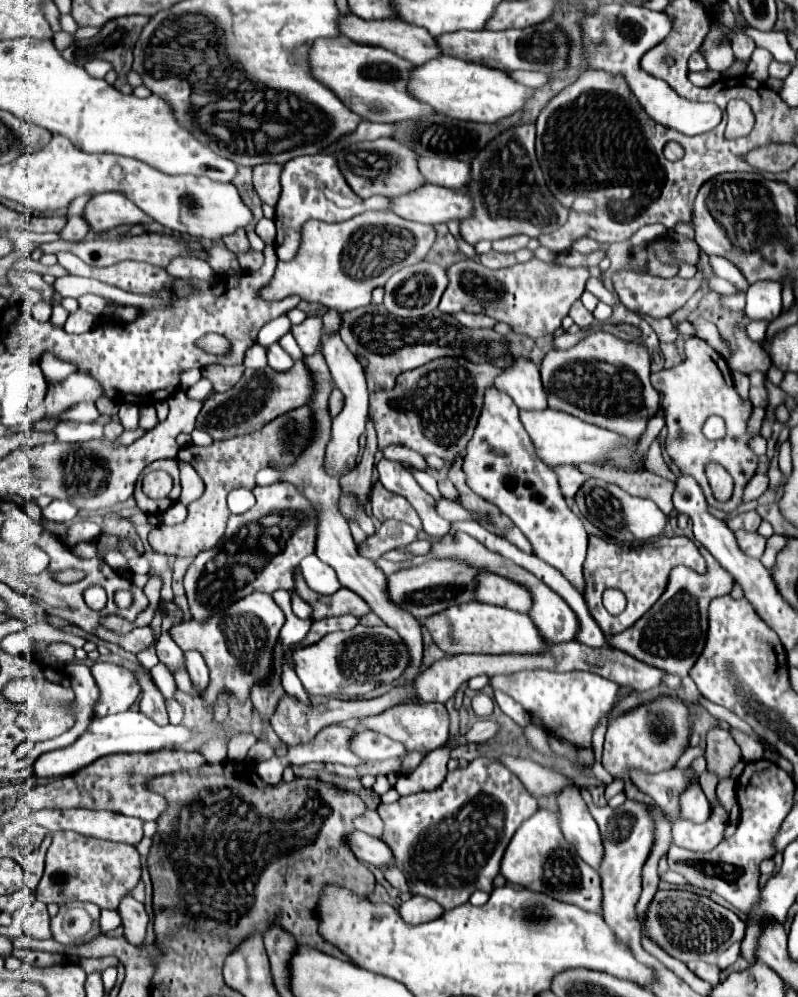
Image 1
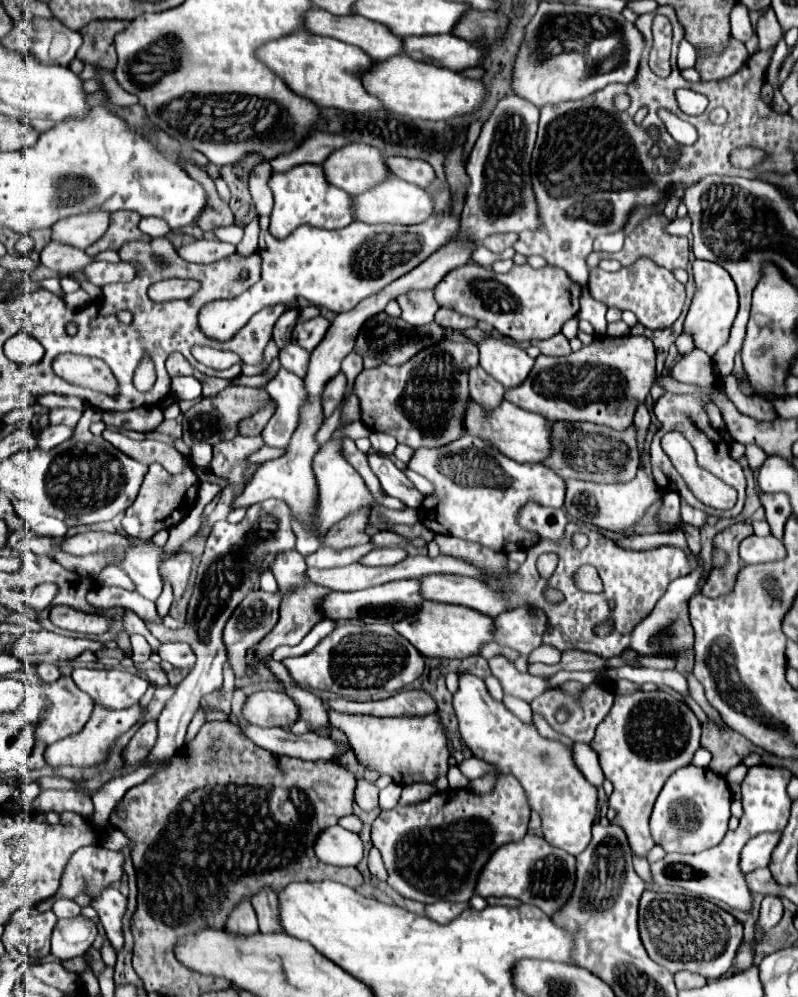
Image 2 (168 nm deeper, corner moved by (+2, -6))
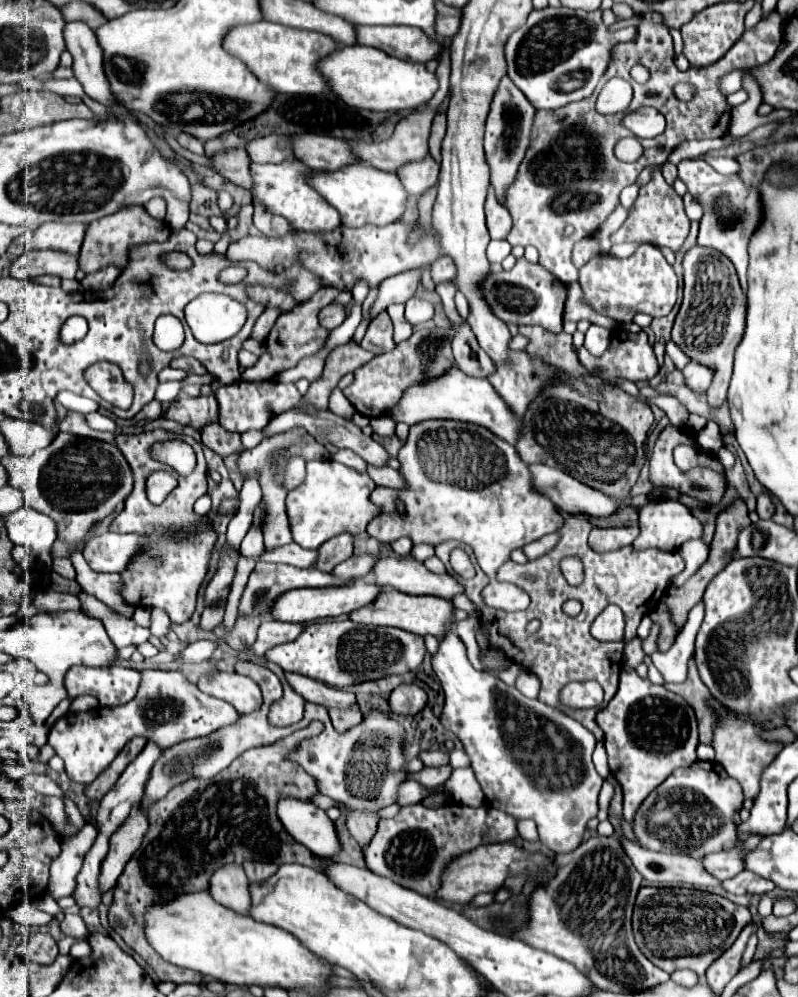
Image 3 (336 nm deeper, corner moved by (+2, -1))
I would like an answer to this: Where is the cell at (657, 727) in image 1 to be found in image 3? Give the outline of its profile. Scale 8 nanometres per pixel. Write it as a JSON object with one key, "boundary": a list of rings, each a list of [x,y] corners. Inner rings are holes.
{"boundary":[[[623,667],[619,689],[607,707],[599,709],[597,725],[605,735],[609,769],[623,789],[623,815],[633,823],[637,809],[647,795],[659,787],[675,769],[697,761],[697,719],[689,703],[673,691],[641,679],[635,669]]]}

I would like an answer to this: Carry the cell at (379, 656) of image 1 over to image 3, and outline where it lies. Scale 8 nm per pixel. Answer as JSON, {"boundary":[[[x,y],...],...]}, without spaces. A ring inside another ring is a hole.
{"boundary":[[[351,619],[309,623],[291,643],[283,643],[265,653],[265,657],[285,671],[299,673],[333,687],[349,687],[365,681],[377,681],[391,675],[415,671],[425,657],[425,639],[395,627],[361,625]]]}

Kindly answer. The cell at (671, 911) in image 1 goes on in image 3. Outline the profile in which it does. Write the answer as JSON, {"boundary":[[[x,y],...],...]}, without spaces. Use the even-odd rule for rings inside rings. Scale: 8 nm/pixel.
{"boundary":[[[639,889],[633,911],[635,941],[643,955],[667,973],[693,969],[703,977],[707,967],[735,943],[741,929],[751,921],[747,907],[739,907],[729,899],[707,891],[697,891],[697,895],[699,893],[701,903],[695,903],[695,893],[691,889]]]}

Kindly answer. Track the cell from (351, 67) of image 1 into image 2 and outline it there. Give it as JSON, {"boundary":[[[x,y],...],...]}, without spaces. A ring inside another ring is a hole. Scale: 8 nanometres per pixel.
{"boundary":[[[307,30],[291,32],[279,40],[271,40],[263,44],[255,52],[257,60],[261,60],[267,68],[271,68],[285,84],[299,92],[299,96],[327,108],[343,108],[347,112],[367,112],[381,110],[381,104],[375,96],[367,94],[361,84],[361,74],[371,68],[371,58],[361,52],[361,48],[347,46],[335,38],[325,38],[311,34]]]}

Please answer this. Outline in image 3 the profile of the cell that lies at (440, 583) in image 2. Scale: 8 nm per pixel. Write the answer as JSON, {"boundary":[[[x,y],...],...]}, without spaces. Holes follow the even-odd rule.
{"boundary":[[[383,557],[373,567],[369,579],[379,585],[389,585],[407,595],[435,595],[453,599],[455,595],[465,593],[465,587],[449,573],[437,575],[413,557]]]}

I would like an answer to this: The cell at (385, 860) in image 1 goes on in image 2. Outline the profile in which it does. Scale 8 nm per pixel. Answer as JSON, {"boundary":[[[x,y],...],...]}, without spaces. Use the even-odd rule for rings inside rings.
{"boundary":[[[327,826],[315,840],[315,854],[325,864],[357,866],[365,854],[363,842],[355,832],[341,826]]]}

